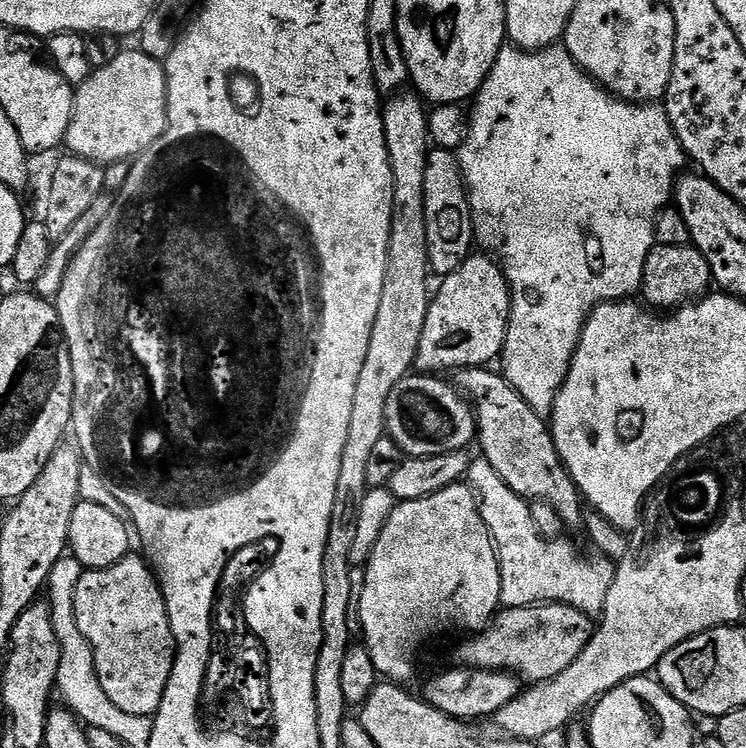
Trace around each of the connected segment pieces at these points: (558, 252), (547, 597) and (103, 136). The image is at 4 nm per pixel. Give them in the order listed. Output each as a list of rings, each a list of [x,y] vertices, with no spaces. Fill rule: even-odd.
[[[515,46],[500,49],[498,58],[484,80],[483,86],[474,97],[468,121],[468,137],[458,149],[464,181],[468,187],[468,201],[472,207],[472,235],[487,255],[495,258],[508,279],[512,292],[512,312],[508,316],[508,329],[504,339],[502,374],[522,394],[522,398],[538,415],[551,417],[552,407],[558,398],[558,390],[568,376],[568,367],[576,353],[580,335],[589,314],[600,304],[611,300],[626,300],[641,291],[644,282],[644,263],[656,244],[656,217],[669,207],[674,196],[678,177],[685,171],[684,147],[678,142],[670,126],[668,113],[659,103],[633,104],[622,100],[607,88],[602,88],[584,69],[579,68],[574,58],[563,46],[541,48],[539,51],[525,51]]]
[[[483,458],[473,459],[468,466],[467,483],[480,501],[480,513],[496,546],[500,563],[500,603],[505,608],[528,608],[531,604],[568,604],[581,610],[602,610],[606,594],[614,582],[616,564],[601,554],[583,556],[568,538],[544,540],[534,530],[529,501],[524,500]]]
[[[121,50],[114,62],[95,69],[75,89],[66,148],[71,155],[105,166],[147,153],[163,137],[167,125],[168,87],[163,63],[139,50]]]

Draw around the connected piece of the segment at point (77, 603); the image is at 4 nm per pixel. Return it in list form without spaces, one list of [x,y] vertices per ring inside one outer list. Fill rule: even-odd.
[[[129,554],[114,566],[84,571],[74,594],[74,614],[94,650],[92,667],[110,702],[126,714],[155,717],[170,682],[176,639],[160,583],[147,559]]]

